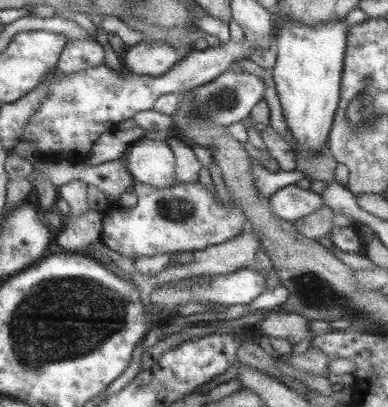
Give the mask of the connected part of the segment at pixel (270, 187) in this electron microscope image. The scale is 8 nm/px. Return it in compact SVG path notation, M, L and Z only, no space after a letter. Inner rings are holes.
M251 159L251 172L253 175L253 186L257 189L256 193L264 199L269 199L272 193L276 193L279 189L292 184L301 184L304 178L302 171L294 168L291 171L278 170L276 172L264 169L255 159Z

